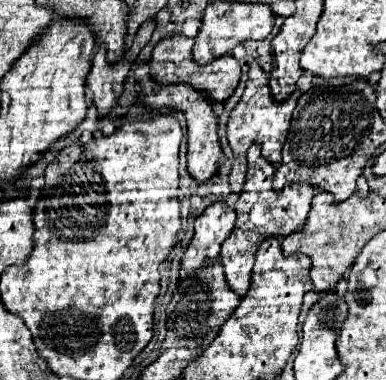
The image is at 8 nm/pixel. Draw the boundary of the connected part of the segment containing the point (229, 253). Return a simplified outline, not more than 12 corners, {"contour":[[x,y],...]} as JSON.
{"contour":[[316,190],[242,192],[222,244],[226,282],[248,284],[258,244],[306,224]]}

